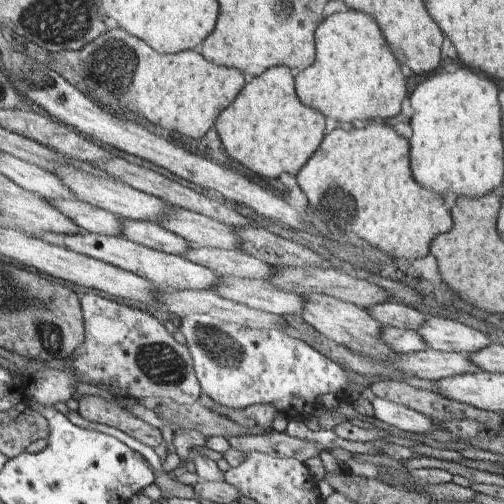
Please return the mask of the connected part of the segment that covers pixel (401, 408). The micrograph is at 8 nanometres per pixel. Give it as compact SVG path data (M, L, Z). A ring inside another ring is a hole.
M378 397L371 403L376 418L400 430L422 434L422 432L430 432L430 430L439 428L439 425L434 424L429 417L404 405Z

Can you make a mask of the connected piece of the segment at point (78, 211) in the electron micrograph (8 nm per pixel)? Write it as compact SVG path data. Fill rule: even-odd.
M80 199L48 200L61 213L72 218L81 230L108 236L121 235L121 217Z

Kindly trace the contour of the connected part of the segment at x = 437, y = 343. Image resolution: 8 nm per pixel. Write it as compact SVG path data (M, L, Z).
M437 312L430 314L416 332L425 340L428 348L437 351L457 351L461 354L470 354L492 343L490 338L480 331L457 322L456 320L440 317Z

